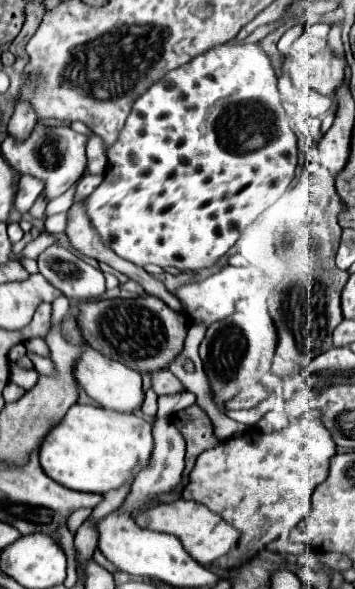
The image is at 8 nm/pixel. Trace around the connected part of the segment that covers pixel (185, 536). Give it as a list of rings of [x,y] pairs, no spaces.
[[[190,500],[152,504],[150,510],[144,510],[142,514],[136,514],[134,520],[140,528],[148,528],[148,530],[178,536],[182,540],[182,544],[186,546],[186,550],[190,550],[192,558],[196,562],[200,562],[202,566],[210,566],[214,560],[218,560],[222,556],[228,556],[238,546],[240,536],[242,536],[234,526],[230,526],[218,514],[208,510],[204,504],[190,502]]]

